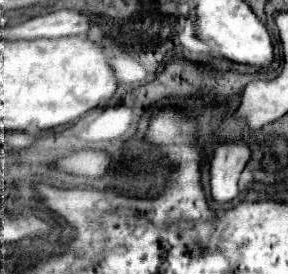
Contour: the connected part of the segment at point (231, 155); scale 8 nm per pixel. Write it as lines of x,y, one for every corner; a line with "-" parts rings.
239,142
217,148
209,166
213,204
217,206
229,204
237,196
237,182
247,160
249,160
249,148

